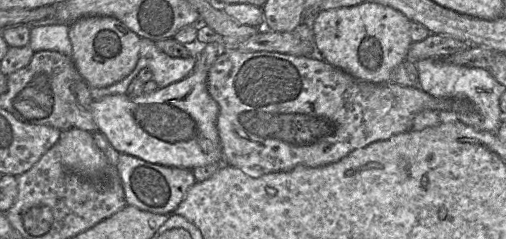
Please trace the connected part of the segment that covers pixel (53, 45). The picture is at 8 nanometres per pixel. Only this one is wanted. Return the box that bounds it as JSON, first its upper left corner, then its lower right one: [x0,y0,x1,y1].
[29,19,72,59]

